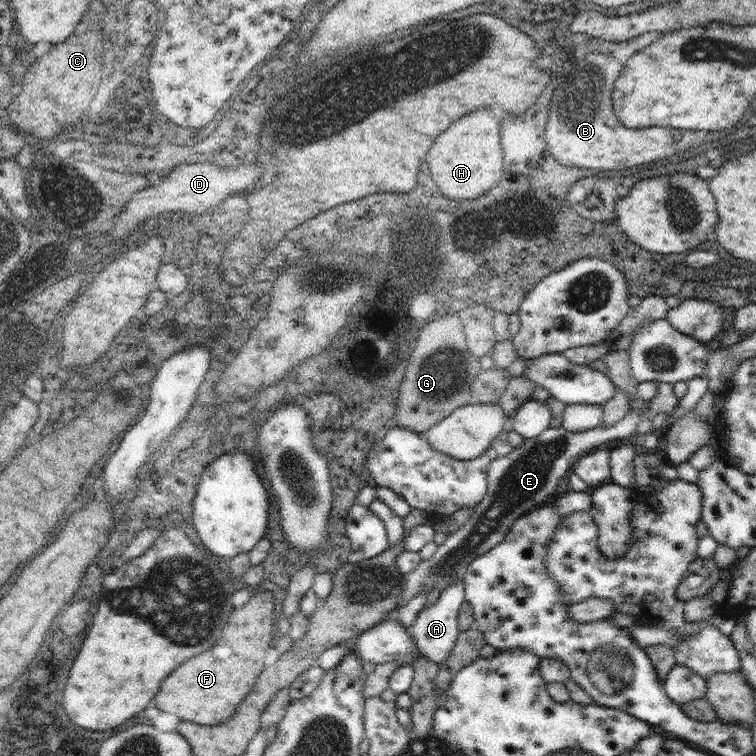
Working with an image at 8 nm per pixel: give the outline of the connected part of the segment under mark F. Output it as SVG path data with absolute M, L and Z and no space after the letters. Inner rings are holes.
M270 590L258 592L240 610L230 614L216 646L204 654L186 660L160 686L156 704L164 712L176 712L180 718L205 726L216 726L230 719L244 696L254 688L262 672L266 650L272 643L274 595Z

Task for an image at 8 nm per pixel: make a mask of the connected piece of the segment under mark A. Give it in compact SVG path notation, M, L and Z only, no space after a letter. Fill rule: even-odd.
M458 580L455 584L444 588L440 597L431 606L424 608L414 621L410 630L411 638L417 644L420 654L426 656L432 662L439 663L450 656L454 649L457 637L460 634L458 628L458 616L462 604L465 602L465 583Z

